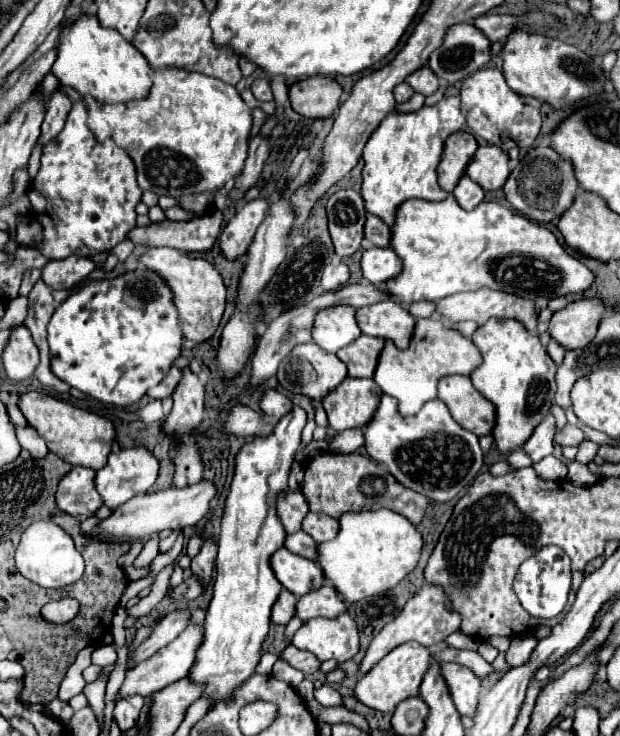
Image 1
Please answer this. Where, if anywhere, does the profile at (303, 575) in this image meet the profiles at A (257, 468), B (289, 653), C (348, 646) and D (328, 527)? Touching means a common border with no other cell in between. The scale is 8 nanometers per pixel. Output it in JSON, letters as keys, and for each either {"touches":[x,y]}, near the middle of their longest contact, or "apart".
{"A":{"touches":[273,570]},"B":"apart","C":"apart","D":"apart"}

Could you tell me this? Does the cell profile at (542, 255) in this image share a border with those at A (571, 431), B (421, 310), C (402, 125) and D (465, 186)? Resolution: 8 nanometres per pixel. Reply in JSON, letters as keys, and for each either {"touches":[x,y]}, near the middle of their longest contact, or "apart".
{"A":"apart","B":{"touches":[422,300]},"C":{"touches":[415,198]},"D":{"touches":[462,207]}}

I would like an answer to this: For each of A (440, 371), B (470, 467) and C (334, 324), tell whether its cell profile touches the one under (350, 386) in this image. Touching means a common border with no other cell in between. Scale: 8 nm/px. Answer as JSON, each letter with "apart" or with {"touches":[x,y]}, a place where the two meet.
{"A":{"touches":[378,385]},"B":{"touches":[374,412]},"C":"apart"}

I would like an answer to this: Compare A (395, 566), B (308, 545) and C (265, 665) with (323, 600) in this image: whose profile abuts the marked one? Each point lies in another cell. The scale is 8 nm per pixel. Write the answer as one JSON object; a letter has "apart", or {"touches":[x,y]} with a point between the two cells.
{"A":{"touches":[337,591]},"B":"apart","C":"apart"}

